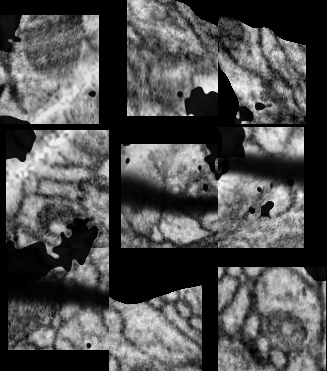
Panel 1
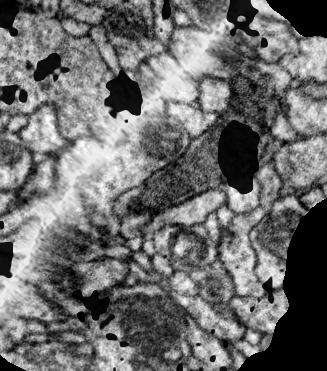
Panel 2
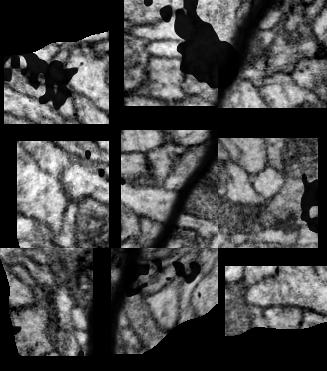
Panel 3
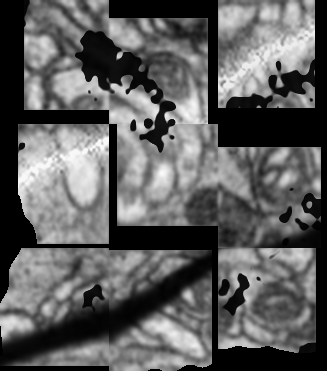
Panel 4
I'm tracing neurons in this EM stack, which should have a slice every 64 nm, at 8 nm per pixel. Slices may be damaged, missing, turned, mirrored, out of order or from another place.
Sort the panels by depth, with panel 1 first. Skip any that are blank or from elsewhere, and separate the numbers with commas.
1, 2, 3, 4

